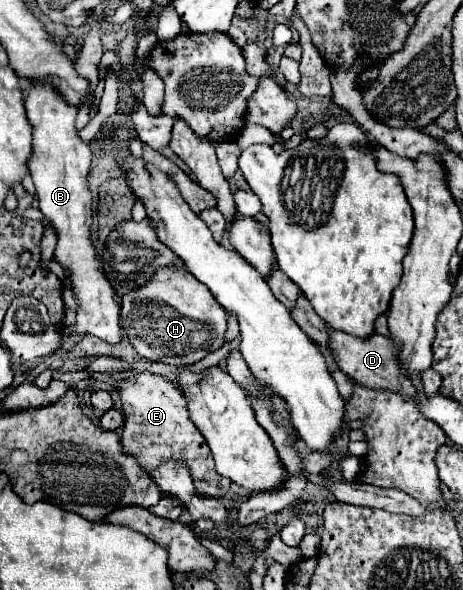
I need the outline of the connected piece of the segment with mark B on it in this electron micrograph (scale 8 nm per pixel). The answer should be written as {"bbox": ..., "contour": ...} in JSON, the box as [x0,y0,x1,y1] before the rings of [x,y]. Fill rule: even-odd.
{"bbox":[25,84,123,344],"contour":[[[27,84],[27,88],[29,96],[25,100],[25,110],[27,120],[33,126],[33,154],[27,166],[29,176],[33,178],[37,188],[39,210],[45,218],[49,218],[51,228],[57,234],[57,248],[53,258],[71,278],[71,290],[79,306],[77,324],[109,344],[119,344],[123,340],[123,328],[119,322],[121,298],[113,290],[111,282],[105,278],[97,248],[93,244],[93,202],[87,186],[91,150],[77,136],[77,110],[75,106],[65,104],[59,94],[47,84]]]}

